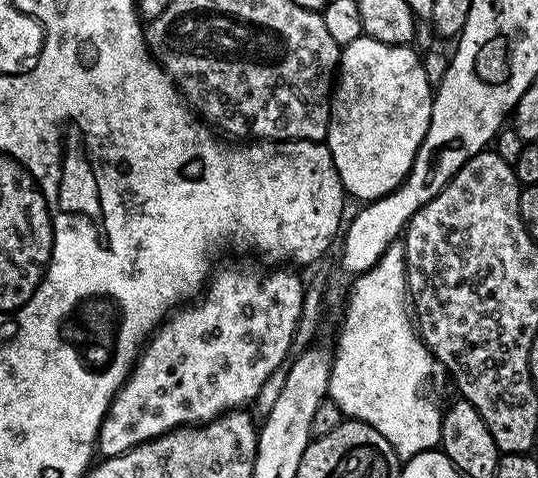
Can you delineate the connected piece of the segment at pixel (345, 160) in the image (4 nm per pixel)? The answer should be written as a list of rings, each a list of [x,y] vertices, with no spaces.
[[[363,35],[341,50],[340,68],[330,98],[332,120],[324,143],[330,149],[343,190],[351,198],[359,197],[359,202],[369,203],[401,185],[410,173],[416,151],[428,131],[431,100],[432,86],[424,79],[424,67],[410,45],[389,45]]]

